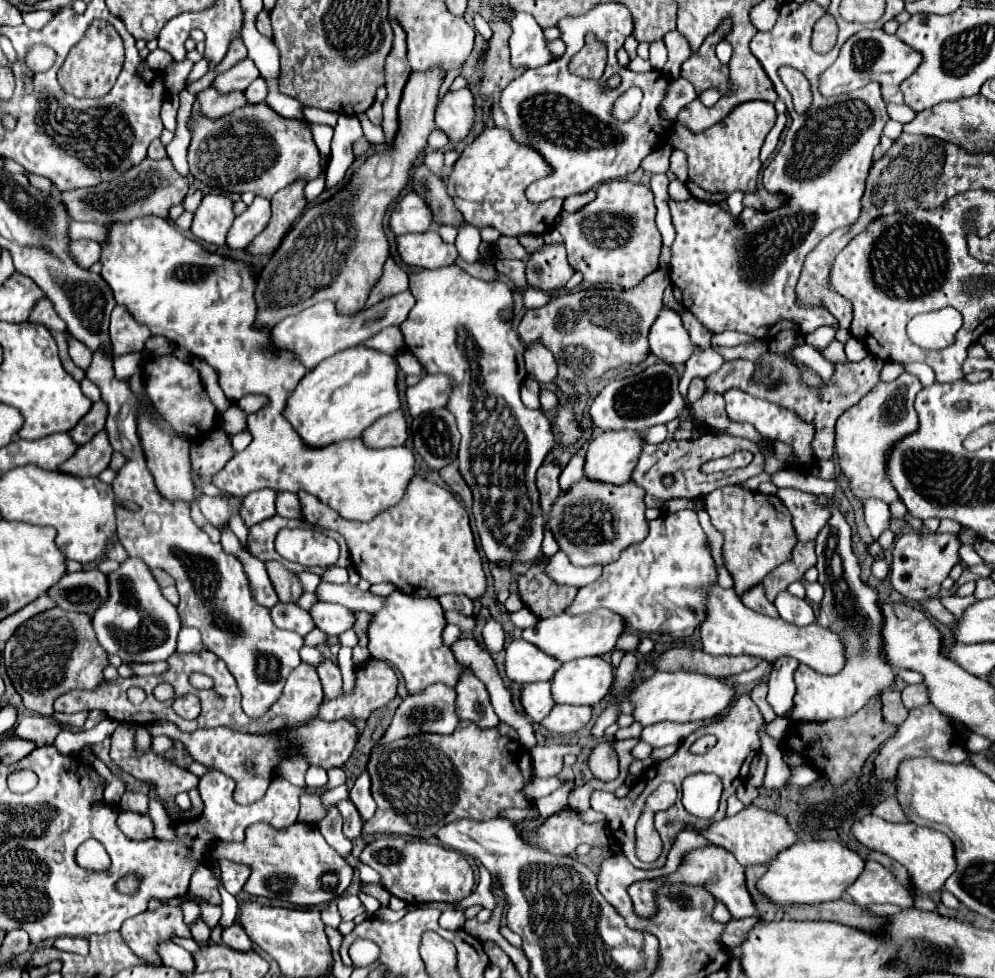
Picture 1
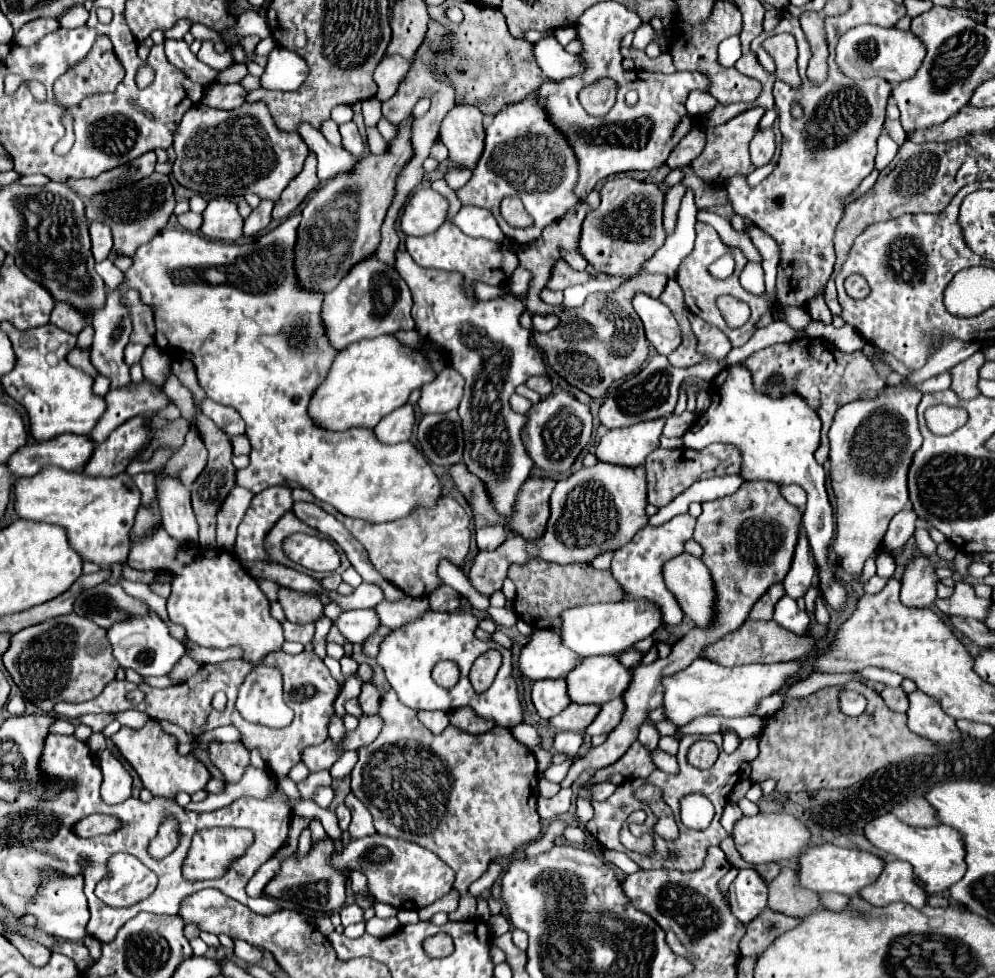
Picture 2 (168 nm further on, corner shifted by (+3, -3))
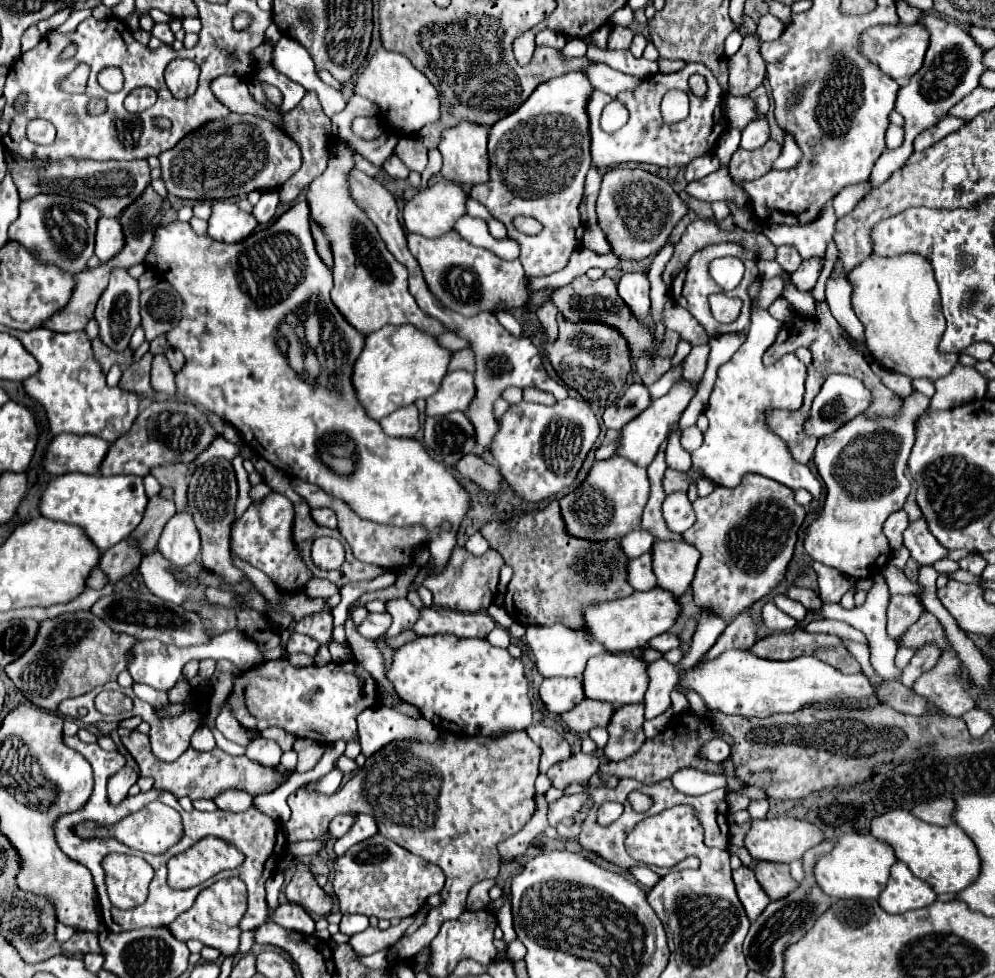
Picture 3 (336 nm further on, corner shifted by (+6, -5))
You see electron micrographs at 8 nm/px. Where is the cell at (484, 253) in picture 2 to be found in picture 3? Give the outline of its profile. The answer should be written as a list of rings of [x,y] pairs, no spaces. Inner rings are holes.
[[[451,230],[441,238],[407,234],[409,250],[417,258],[431,294],[435,294],[435,298],[443,306],[463,316],[475,316],[481,312],[497,312],[497,310],[517,310],[525,306],[533,290],[529,288],[529,280],[523,272],[521,262],[501,260],[485,248],[471,246],[457,232],[455,234],[453,232],[455,230]]]

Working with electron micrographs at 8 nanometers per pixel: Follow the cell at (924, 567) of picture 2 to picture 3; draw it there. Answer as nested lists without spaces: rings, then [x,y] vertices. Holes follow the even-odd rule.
[[[891,596],[887,608],[887,634],[897,642],[905,634],[905,630],[917,622],[923,612],[923,604],[917,596]]]

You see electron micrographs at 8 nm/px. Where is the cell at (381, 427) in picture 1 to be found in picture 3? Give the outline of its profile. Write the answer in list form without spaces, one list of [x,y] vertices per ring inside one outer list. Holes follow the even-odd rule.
[[[405,406],[379,420],[389,436],[415,436],[419,430],[417,406]]]

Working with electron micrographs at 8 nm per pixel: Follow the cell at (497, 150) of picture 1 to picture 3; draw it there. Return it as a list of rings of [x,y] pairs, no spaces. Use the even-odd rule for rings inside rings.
[[[567,72],[537,86],[519,110],[491,126],[491,180],[473,186],[469,194],[501,220],[507,226],[507,234],[521,244],[519,260],[527,276],[547,276],[565,268],[571,252],[581,246],[585,228],[579,204],[583,200],[585,174],[591,168],[587,124],[587,96],[591,92],[593,86],[587,82],[587,74]],[[521,214],[537,218],[543,230],[537,236],[515,230],[513,218]]]

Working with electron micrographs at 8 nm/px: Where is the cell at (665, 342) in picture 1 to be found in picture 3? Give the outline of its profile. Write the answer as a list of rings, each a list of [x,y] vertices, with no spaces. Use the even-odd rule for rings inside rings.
[[[641,272],[623,274],[621,280],[617,282],[617,288],[619,288],[619,296],[627,302],[627,306],[633,310],[635,316],[643,318],[649,312],[651,308],[649,280],[645,274]]]

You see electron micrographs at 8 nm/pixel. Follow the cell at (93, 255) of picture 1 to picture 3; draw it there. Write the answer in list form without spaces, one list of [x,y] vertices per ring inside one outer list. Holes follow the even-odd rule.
[[[101,216],[97,224],[97,238],[95,238],[95,256],[101,262],[107,262],[113,258],[121,248],[125,246],[123,230],[119,226],[117,218],[107,218]]]

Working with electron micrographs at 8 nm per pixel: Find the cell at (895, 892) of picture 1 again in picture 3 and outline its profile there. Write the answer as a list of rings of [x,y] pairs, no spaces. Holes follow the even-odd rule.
[[[895,862],[891,866],[891,876],[887,888],[879,896],[879,906],[891,914],[919,910],[937,900],[935,890],[927,886],[927,882],[913,876],[905,862]]]

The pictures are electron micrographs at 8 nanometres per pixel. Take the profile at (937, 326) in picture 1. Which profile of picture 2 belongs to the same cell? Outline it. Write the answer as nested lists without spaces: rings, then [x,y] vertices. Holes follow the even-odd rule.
[[[936,336],[936,340],[938,346],[930,350],[926,364],[902,380],[910,388],[884,388],[876,398],[844,404],[830,426],[830,480],[836,494],[834,552],[846,572],[862,572],[866,558],[880,546],[890,518],[908,502],[906,472],[914,452],[922,446],[916,418],[920,390],[914,386],[978,352],[976,342],[952,340],[950,336]]]

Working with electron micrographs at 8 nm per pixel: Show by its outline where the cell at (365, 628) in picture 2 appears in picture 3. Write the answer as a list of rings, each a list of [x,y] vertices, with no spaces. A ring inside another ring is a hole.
[[[383,612],[383,614],[369,614],[367,620],[357,628],[361,636],[369,638],[369,640],[377,640],[379,636],[383,636],[391,626],[391,614]]]

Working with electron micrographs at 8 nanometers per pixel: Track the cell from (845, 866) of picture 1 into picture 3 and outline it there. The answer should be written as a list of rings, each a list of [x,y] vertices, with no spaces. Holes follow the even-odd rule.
[[[845,834],[835,848],[821,856],[815,864],[815,880],[831,898],[863,898],[877,900],[883,886],[887,886],[889,868],[897,862],[893,848],[871,834]]]

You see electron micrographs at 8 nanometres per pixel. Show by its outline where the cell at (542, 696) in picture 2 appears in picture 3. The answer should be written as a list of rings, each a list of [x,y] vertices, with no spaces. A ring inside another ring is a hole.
[[[545,678],[539,694],[547,712],[563,714],[583,700],[583,684],[579,678]]]

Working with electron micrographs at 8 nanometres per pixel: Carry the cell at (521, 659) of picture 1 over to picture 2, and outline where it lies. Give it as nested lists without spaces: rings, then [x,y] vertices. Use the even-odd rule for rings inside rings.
[[[538,630],[520,652],[520,672],[532,682],[544,678],[564,678],[580,658],[570,652],[556,634]]]

